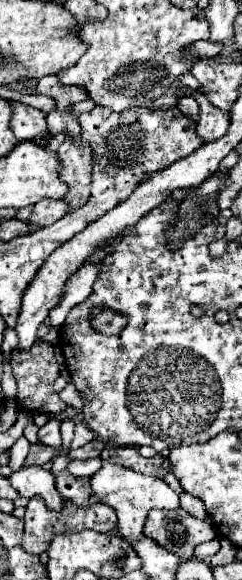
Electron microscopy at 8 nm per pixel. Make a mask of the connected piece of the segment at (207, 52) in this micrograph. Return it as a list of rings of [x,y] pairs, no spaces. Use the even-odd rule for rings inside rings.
[[[195,41],[193,45],[189,45],[185,49],[185,53],[193,53],[195,57],[213,57],[217,55],[217,51],[221,51],[221,47],[217,47],[217,43],[211,43],[211,41]]]

